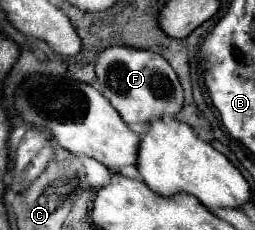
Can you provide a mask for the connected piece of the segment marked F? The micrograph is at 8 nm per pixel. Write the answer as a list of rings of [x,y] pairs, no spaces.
[[[111,46],[99,54],[95,72],[99,84],[103,86],[103,96],[129,126],[147,126],[153,118],[177,116],[183,108],[183,88],[179,78],[169,62],[155,52]]]

